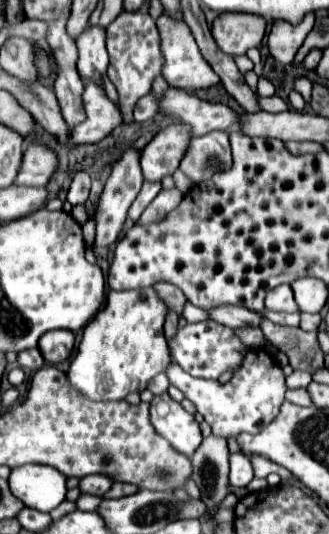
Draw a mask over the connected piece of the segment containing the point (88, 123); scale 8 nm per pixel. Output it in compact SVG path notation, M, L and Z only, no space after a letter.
M90 82L84 90L86 120L72 130L74 144L96 144L122 124L118 106L108 98L106 90Z

